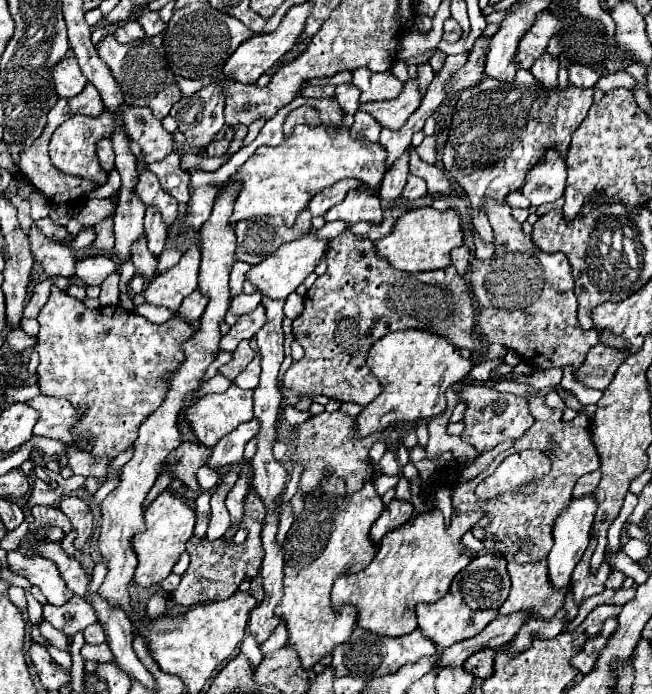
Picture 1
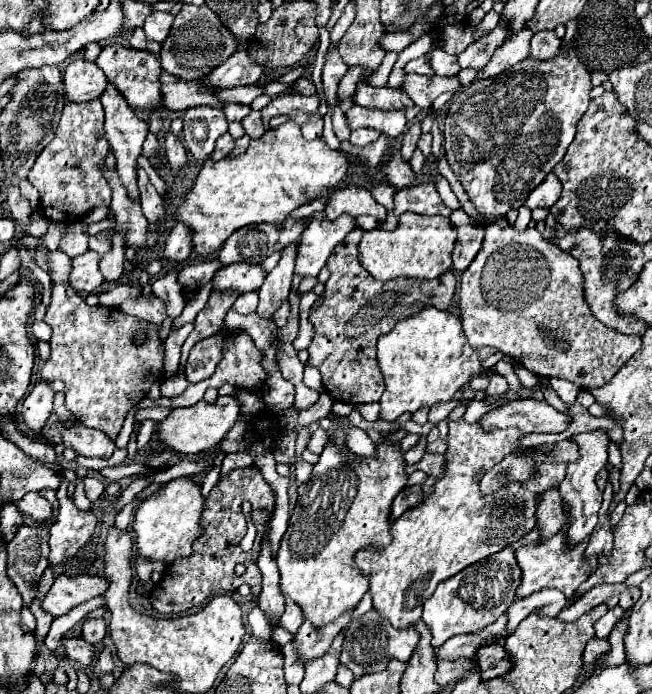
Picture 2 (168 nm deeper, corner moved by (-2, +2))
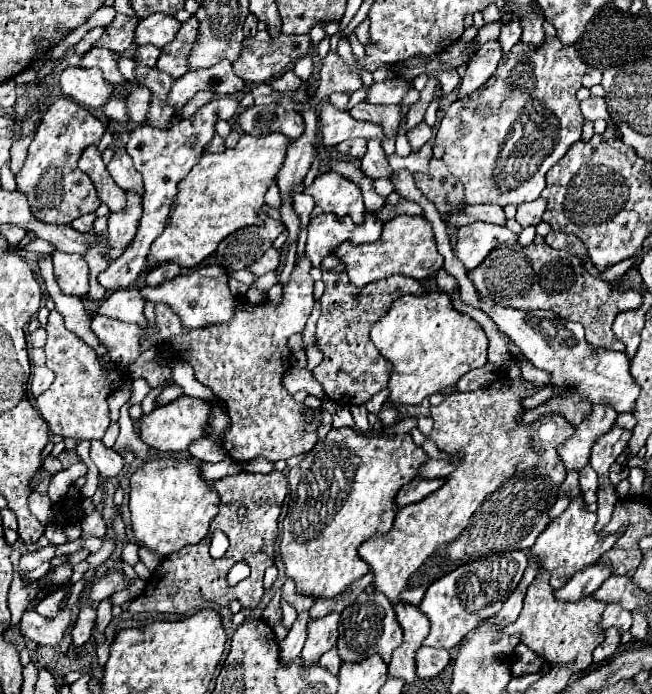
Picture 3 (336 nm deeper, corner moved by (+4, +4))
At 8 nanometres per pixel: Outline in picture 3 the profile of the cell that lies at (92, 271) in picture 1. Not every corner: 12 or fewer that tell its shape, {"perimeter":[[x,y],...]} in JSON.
{"perimeter":[[53,253],[65,295],[85,297],[89,267],[83,255]]}

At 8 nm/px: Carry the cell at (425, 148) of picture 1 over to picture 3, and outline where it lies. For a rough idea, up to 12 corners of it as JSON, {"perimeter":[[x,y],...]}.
{"perimeter":[[427,123],[407,133],[413,151],[421,149],[433,135]]}

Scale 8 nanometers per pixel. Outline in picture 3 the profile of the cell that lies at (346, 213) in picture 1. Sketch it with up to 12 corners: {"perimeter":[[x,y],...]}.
{"perimeter":[[329,171],[305,189],[323,213],[365,221],[361,189]]}

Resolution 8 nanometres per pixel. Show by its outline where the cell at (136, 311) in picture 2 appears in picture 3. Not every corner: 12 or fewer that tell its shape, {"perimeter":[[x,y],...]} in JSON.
{"perimeter":[[105,315],[91,329],[113,363],[127,367],[139,359],[145,329]]}

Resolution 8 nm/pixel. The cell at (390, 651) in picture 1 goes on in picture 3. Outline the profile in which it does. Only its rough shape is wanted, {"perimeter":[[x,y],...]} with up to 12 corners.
{"perimeter":[[361,593],[341,613],[341,661],[385,663],[403,629],[383,593]]}

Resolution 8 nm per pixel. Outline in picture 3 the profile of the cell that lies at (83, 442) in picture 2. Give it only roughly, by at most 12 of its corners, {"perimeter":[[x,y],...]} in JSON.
{"perimeter":[[101,439],[91,441],[91,461],[101,477],[115,477],[123,457],[107,449]]}

